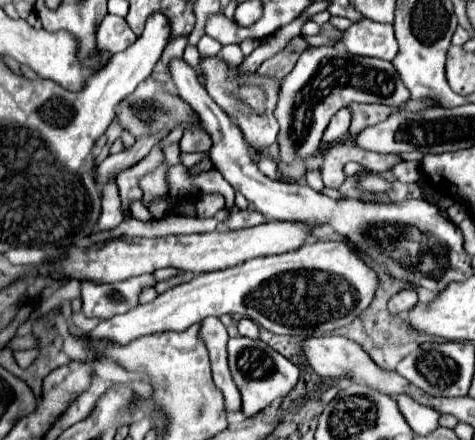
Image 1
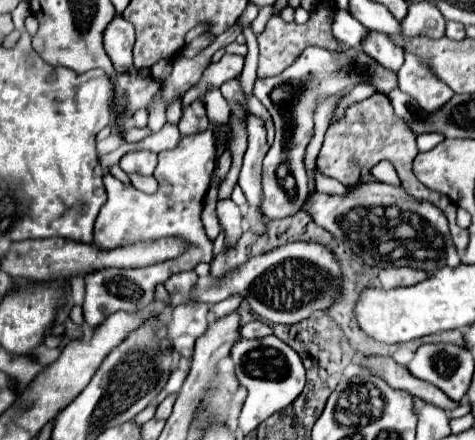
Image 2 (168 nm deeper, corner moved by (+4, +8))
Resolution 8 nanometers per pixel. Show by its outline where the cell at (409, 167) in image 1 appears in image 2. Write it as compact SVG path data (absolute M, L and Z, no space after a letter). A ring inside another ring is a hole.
M380 162L380 164L376 164L372 170L370 170L372 174L374 174L374 178L378 180L378 182L386 182L386 184L394 184L394 186L398 186L400 184L400 180L398 180L398 174L396 174L396 170L394 170L394 166L390 164L390 162Z

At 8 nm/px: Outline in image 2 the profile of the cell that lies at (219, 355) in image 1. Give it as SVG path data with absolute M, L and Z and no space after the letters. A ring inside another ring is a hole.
M230 296L230 300L224 300L224 302L218 302L212 306L210 314L212 318L222 318L222 316L228 316L230 312L234 312L234 308L238 308L242 300L238 300L238 296Z

